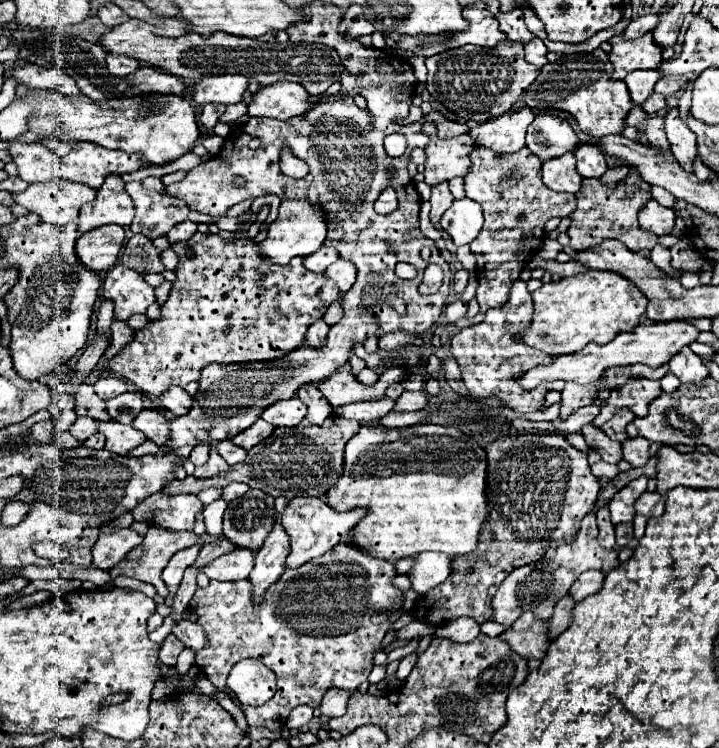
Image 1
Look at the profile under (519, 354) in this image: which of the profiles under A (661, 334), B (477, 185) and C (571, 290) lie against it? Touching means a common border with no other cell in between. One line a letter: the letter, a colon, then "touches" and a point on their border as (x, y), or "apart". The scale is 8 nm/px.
A: touches (530, 369)
B: touches (492, 307)
C: touches (527, 328)

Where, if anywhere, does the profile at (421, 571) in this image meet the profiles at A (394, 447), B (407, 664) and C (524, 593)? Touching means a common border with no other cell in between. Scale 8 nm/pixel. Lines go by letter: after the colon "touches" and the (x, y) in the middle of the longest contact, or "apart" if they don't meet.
A: touches (435, 551)
B: apart
C: apart

